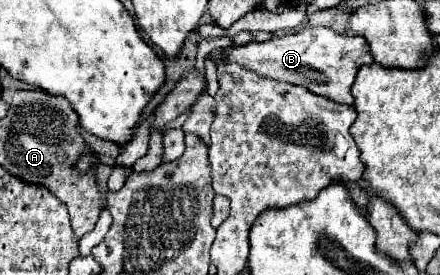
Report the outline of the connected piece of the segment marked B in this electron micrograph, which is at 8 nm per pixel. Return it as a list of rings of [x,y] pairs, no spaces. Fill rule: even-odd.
[[[304,27],[298,33],[286,33],[262,43],[232,45],[222,49],[222,59],[218,65],[236,63],[242,69],[254,71],[262,77],[272,77],[292,85],[302,85],[316,95],[330,97],[340,103],[352,105],[354,97],[350,87],[362,65],[372,63],[372,53],[364,37],[360,35],[342,35],[328,27]]]

